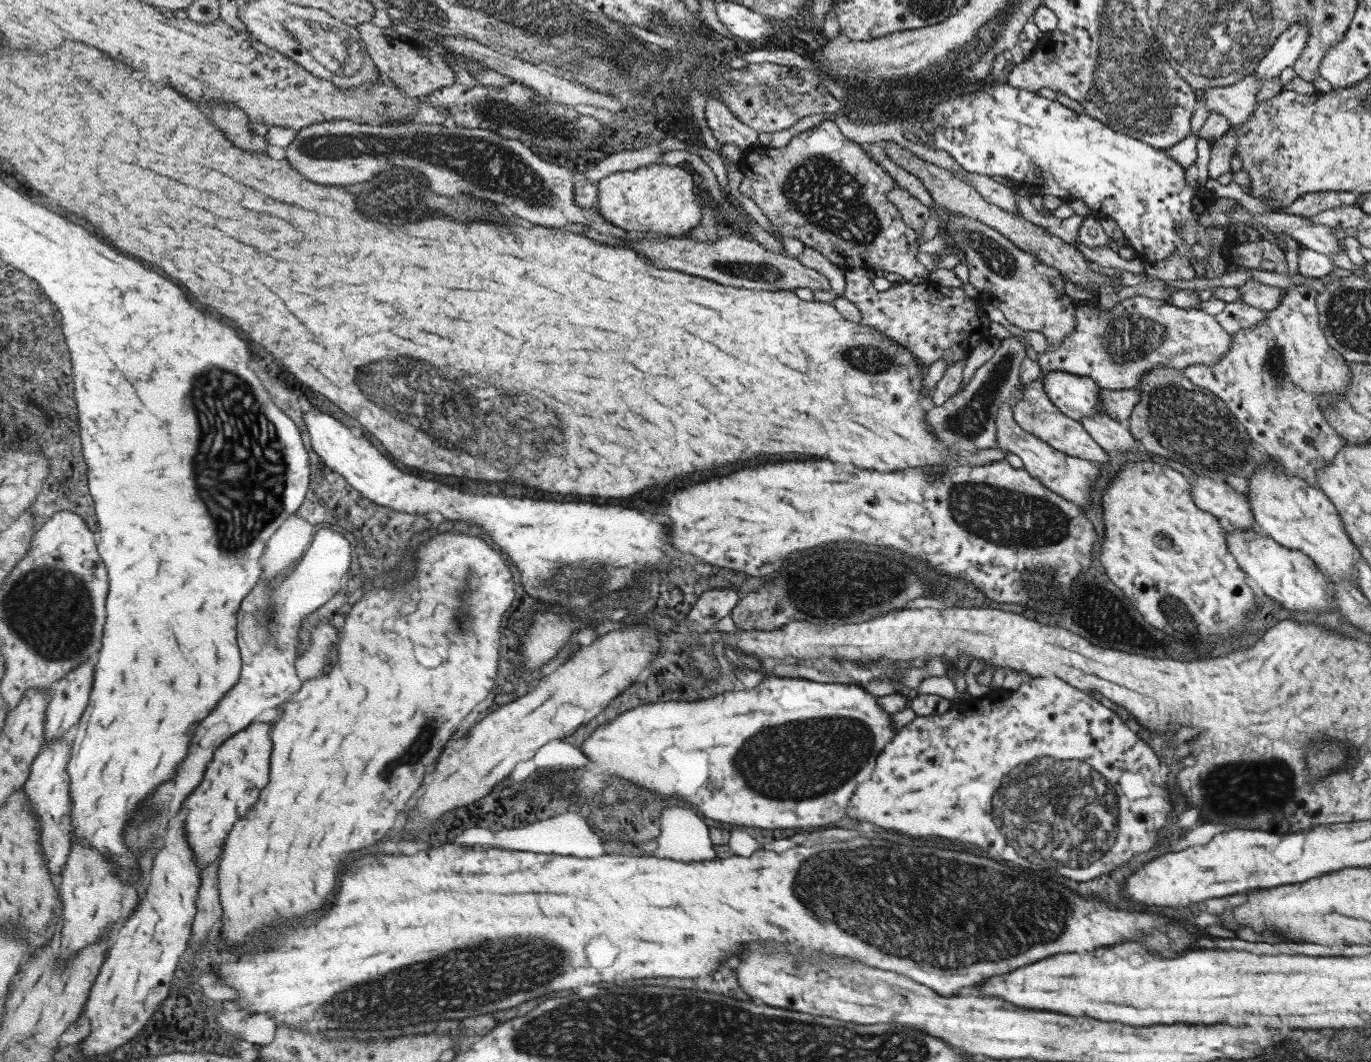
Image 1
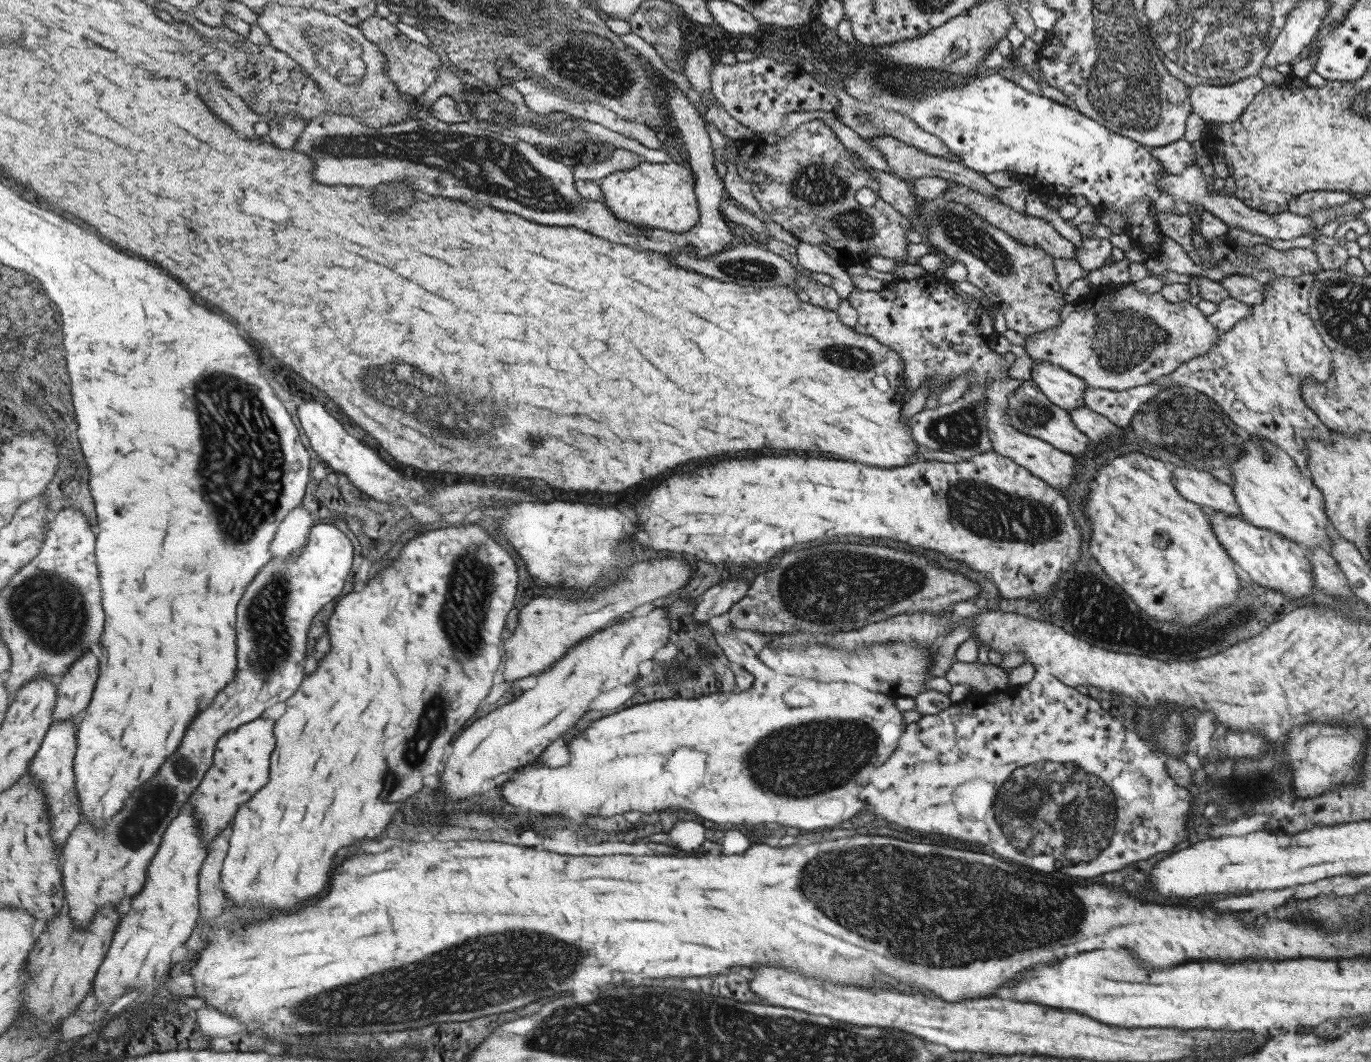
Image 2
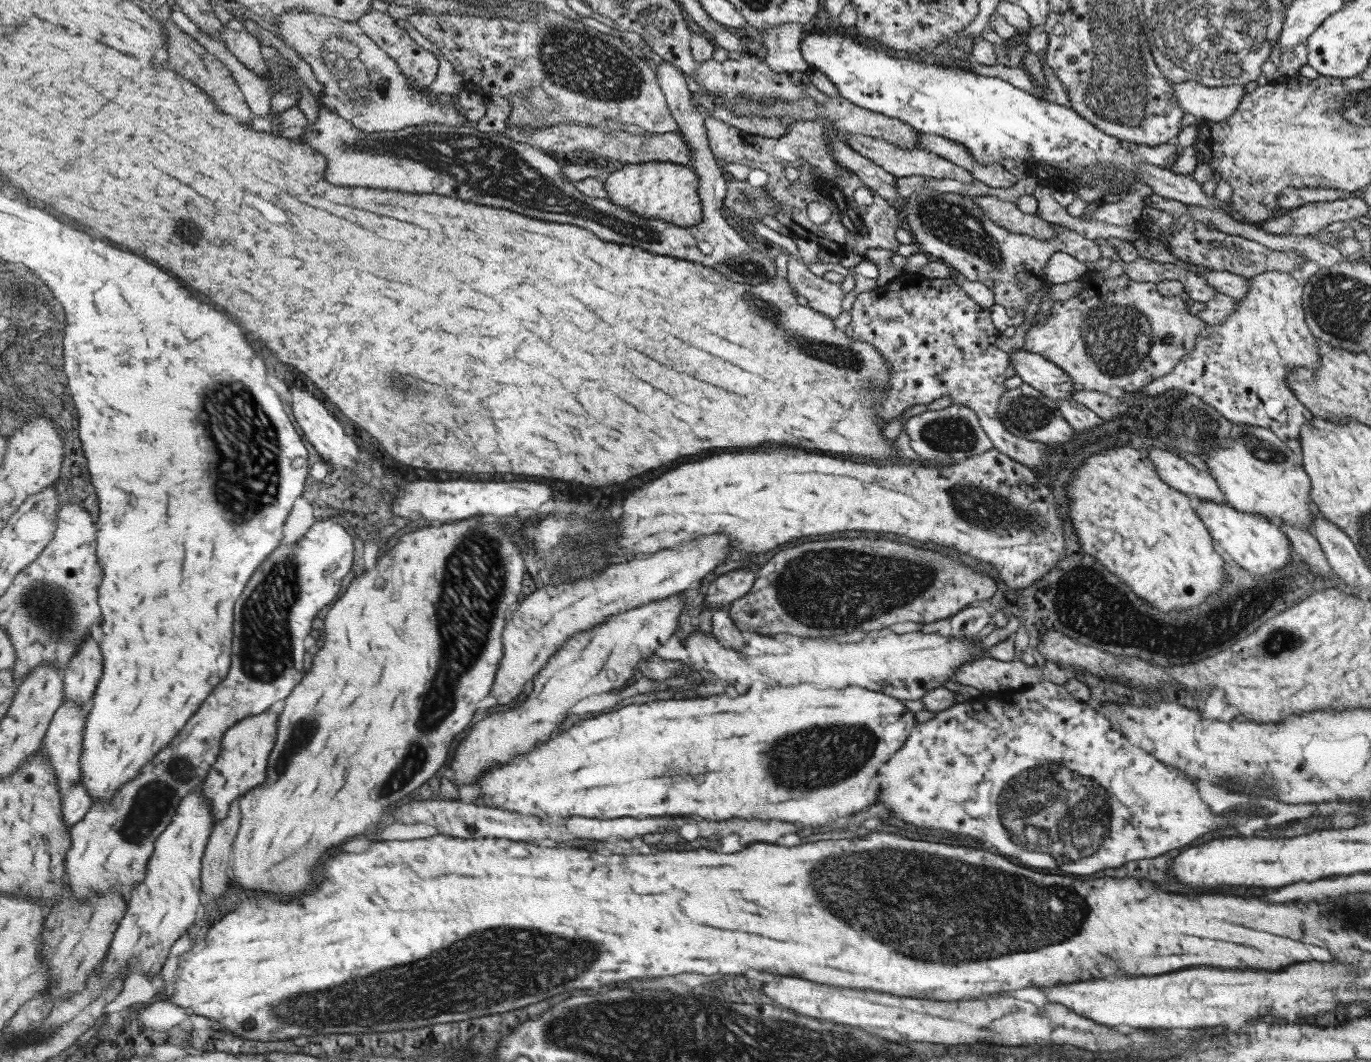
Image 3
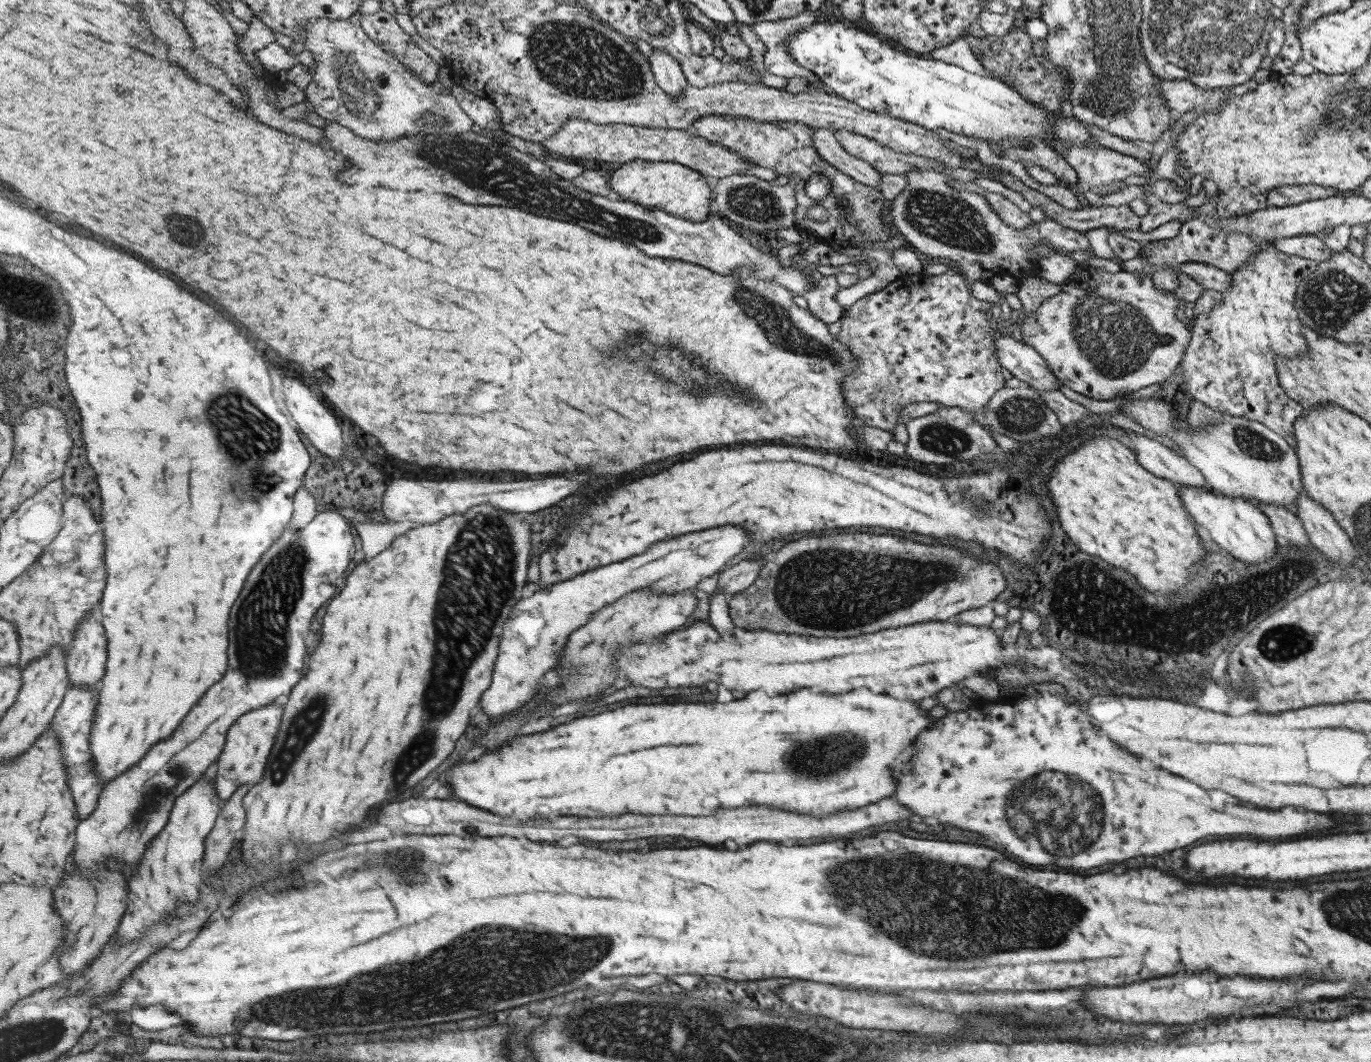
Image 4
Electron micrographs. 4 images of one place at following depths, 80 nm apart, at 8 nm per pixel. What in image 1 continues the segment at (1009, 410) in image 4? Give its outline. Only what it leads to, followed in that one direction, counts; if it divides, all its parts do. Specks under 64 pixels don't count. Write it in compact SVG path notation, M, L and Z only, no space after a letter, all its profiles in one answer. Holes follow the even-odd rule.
M1039 380L1021 384L1021 400L1011 402L1012 404L1012 419L1015 424L1036 436L1039 440L1046 442L1051 448L1062 452L1070 457L1075 457L1083 460L1094 460L1099 464L1105 464L1109 458L1109 454L1105 452L1090 436L1081 428L1080 422L1065 416L1059 412L1049 398L1045 395L1043 385Z

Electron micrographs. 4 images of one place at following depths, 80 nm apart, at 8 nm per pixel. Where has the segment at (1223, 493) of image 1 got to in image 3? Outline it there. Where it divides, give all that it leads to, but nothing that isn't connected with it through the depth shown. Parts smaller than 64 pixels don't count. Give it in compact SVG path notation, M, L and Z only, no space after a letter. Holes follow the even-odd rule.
M1149 446L1146 457L1152 462L1152 466L1155 466L1157 477L1177 492L1182 492L1190 499L1203 499L1226 504L1216 480L1213 480L1213 477L1207 472L1193 468L1193 465L1179 457L1175 451Z

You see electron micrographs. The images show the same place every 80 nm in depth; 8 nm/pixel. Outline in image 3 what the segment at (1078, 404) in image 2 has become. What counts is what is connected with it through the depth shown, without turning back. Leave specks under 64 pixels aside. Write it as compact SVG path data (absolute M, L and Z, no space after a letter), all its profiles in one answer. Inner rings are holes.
M1017 350L1011 352L1011 367L1024 382L1038 390L1043 397L1056 402L1069 402L1073 398L1072 380L1051 362L1037 354Z

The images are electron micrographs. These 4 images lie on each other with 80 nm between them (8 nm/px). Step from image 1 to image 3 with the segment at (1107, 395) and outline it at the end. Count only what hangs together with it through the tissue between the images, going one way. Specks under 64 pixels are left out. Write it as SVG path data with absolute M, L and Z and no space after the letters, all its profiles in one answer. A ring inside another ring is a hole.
M1312 260L1303 261L1290 272L1265 271L1246 279L1247 290L1243 298L1237 299L1234 311L1227 315L1220 323L1205 324L1203 334L1197 336L1195 346L1183 355L1180 362L1168 375L1156 378L1153 382L1138 388L1134 392L1127 392L1127 400L1123 397L1109 397L1094 390L1073 391L1072 401L1091 409L1103 420L1112 420L1118 414L1129 412L1129 409L1141 403L1140 399L1154 398L1172 388L1183 390L1187 395L1200 399L1201 402L1214 408L1223 418L1235 424L1269 429L1295 456L1300 456L1300 426L1312 424L1314 416L1293 397L1288 389L1287 376L1295 368L1317 370L1321 366L1321 353L1317 349L1317 338L1311 334L1304 321L1301 308L1301 292L1303 284L1318 272L1318 264Z

